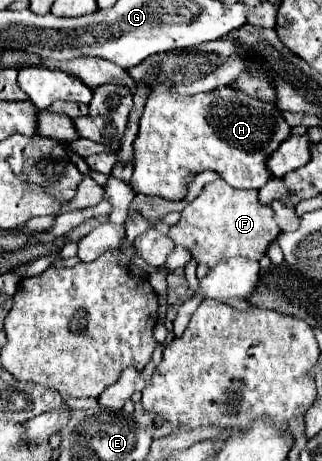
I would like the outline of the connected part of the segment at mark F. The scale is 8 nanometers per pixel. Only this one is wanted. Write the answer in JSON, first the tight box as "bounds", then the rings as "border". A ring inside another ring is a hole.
{"bounds":[169,180,281,268],"border":[[[223,180],[205,184],[201,194],[183,208],[179,222],[169,230],[169,238],[177,246],[185,246],[197,262],[209,268],[233,256],[261,260],[279,234],[281,230],[275,224],[273,210],[259,202],[257,190],[235,189]]]}

